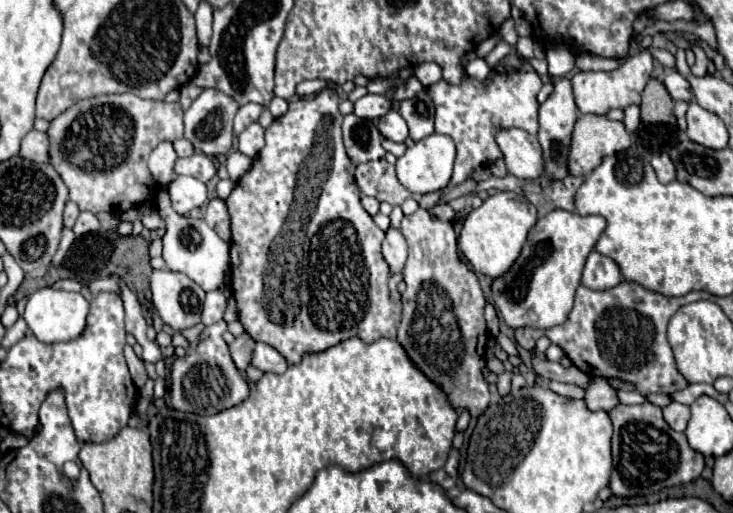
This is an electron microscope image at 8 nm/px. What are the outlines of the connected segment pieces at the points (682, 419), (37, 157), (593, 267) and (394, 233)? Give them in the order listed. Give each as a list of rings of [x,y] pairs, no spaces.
[[[672,401],[668,407],[662,409],[664,411],[664,419],[666,423],[674,429],[674,431],[684,431],[686,429],[686,423],[690,419],[690,409],[688,405],[682,405],[682,403],[676,403]]]
[[[32,129],[20,145],[20,155],[36,163],[46,163],[50,159],[50,139],[46,133]]]
[[[592,251],[588,255],[588,261],[586,261],[584,273],[582,273],[582,285],[584,287],[604,291],[604,289],[616,287],[620,281],[622,281],[620,269],[610,257],[604,257],[596,251]]]
[[[388,229],[382,243],[382,255],[390,267],[390,273],[402,273],[406,265],[406,241],[398,229]]]

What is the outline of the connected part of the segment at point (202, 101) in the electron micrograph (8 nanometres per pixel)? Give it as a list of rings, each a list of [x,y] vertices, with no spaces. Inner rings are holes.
[[[204,89],[190,109],[184,113],[184,137],[188,137],[196,151],[202,151],[206,155],[222,155],[228,153],[232,147],[232,121],[238,111],[238,101],[228,97],[226,93],[218,89]]]

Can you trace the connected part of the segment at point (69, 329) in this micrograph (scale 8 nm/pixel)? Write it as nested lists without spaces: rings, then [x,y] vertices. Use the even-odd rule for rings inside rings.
[[[64,279],[56,281],[52,287],[44,287],[28,297],[24,319],[30,327],[30,331],[44,343],[64,343],[72,341],[82,335],[86,329],[86,319],[90,313],[90,301],[82,295],[82,283],[77,279]],[[64,289],[64,291],[56,291]]]

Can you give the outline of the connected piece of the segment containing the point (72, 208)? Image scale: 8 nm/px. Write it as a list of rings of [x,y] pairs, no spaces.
[[[68,201],[66,209],[64,209],[64,227],[74,227],[76,219],[78,219],[78,213],[80,213],[78,205],[74,201]]]

